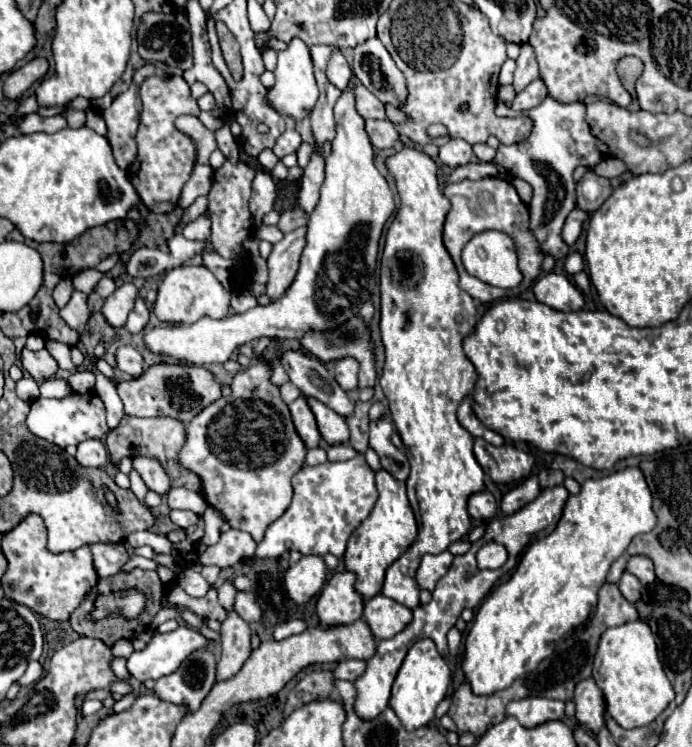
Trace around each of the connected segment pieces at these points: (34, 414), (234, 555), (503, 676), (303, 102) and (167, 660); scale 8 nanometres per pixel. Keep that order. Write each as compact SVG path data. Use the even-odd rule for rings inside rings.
M72 393L64 399L36 399L32 401L26 425L32 435L46 439L62 449L66 449L68 445L78 445L84 439L100 439L102 435L108 433L104 403L96 393L86 393L86 395Z
M230 529L220 535L220 541L206 549L206 553L200 555L202 565L218 565L218 567L230 567L246 557L254 557L256 541L244 533Z
M626 467L600 479L586 479L580 493L570 495L554 533L532 543L522 555L516 571L506 583L500 583L478 609L474 623L466 635L466 651L462 669L476 695L490 695L506 689L514 679L534 671L546 659L554 645L570 631L588 621L596 607L596 595L602 587L610 565L626 551L632 537L648 533L656 527L652 511L652 493L640 467Z
M292 39L288 43L288 49L278 53L278 65L274 69L274 75L276 75L276 83L274 83L274 87L268 89L266 103L286 119L302 121L304 117L308 117L312 107L318 101L318 87L316 87L316 81L314 81L310 51L304 45L304 41Z
M178 625L178 629L170 633L154 633L148 645L140 651L134 651L128 657L128 671L134 679L160 679L170 675L180 667L180 663L196 649L206 647L208 639L202 637L188 625Z

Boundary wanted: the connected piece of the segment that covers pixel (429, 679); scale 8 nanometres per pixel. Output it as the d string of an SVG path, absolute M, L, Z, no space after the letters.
M418 639L410 647L398 671L398 677L392 685L392 697L390 697L390 707L396 711L406 731L416 731L434 719L434 711L438 703L446 697L448 685L450 685L450 669L446 661L440 657L440 653L436 651L436 645L432 643L432 639Z

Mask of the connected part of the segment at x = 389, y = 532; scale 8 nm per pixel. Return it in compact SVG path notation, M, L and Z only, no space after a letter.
M380 469L376 471L376 488L378 501L372 513L352 531L344 555L344 565L348 571L356 573L356 591L360 591L364 601L380 593L384 571L408 549L408 543L416 539L416 519L408 501L406 483L394 479L386 469Z

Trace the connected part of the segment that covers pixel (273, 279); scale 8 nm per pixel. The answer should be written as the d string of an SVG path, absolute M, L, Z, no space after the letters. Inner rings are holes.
M298 227L284 235L282 241L278 241L268 257L268 295L270 299L278 299L288 289L288 283L292 283L296 271L300 253L306 245L306 227Z

